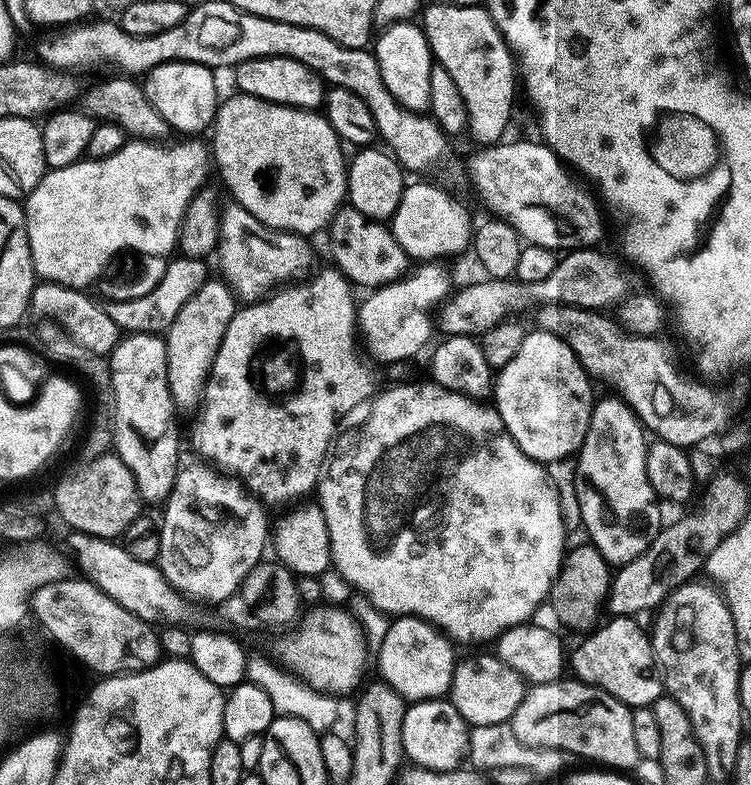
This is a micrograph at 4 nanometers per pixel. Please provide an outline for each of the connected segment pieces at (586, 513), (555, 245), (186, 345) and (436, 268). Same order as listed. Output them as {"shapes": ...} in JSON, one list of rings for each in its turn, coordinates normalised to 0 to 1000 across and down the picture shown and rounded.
{"shapes":[[[[808,502],[792,511],[786,527],[786,543],[780,548],[780,558],[775,563],[766,582],[767,628],[772,646],[772,668],[783,676],[782,687],[807,711],[812,721],[824,721],[834,716],[844,716],[850,706],[855,706],[866,696],[881,671],[879,662],[880,638],[876,636],[876,622],[866,614],[860,604],[860,583],[864,562],[858,561],[860,546],[852,539],[836,513],[820,502]]],[[[679,178],[640,187],[623,204],[623,229],[655,269],[651,271],[674,282],[694,307],[706,311],[736,318],[794,316],[804,301],[804,275],[790,241],[768,227],[728,183]]],[[[278,354],[246,390],[237,395],[232,410],[218,424],[222,436],[222,482],[226,487],[226,502],[241,526],[260,526],[266,506],[272,502],[290,442],[316,391],[317,383],[305,363],[297,355]]],[[[586,334],[555,335],[533,355],[491,371],[486,376],[490,378],[478,383],[477,423],[491,455],[527,464],[531,459],[551,457],[565,442],[569,445],[577,437],[578,399],[605,371],[591,339]]]]}

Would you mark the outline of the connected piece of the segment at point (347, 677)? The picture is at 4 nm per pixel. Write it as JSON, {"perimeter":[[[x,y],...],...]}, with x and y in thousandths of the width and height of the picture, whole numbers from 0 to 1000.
{"perimeter":[[[426,772],[411,773],[415,776],[409,776],[387,803],[369,809],[373,811],[368,815],[366,839],[374,851],[390,856],[418,879],[449,889],[457,888],[457,882],[473,883],[486,865],[485,850],[493,846],[493,822],[485,799],[462,773],[421,773]]]}

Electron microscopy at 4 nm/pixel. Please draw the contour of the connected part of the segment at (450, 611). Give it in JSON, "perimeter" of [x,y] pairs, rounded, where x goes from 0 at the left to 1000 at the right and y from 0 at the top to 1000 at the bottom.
{"perimeter":[[[569,492],[570,494],[517,494],[499,506],[494,516],[495,526],[490,530],[490,545],[479,550],[479,557],[470,566],[463,566],[453,577],[438,585],[434,591],[434,604],[427,605],[423,618],[423,645],[429,655],[437,659],[437,679],[439,680],[439,706],[445,710],[445,729],[449,729],[455,738],[471,748],[479,749],[478,754],[495,769],[499,769],[505,780],[529,785],[555,785],[563,790],[574,790],[578,799],[585,800],[598,815],[613,820],[650,820],[654,822],[662,810],[668,809],[679,797],[690,797],[694,792],[703,792],[710,789],[714,780],[714,769],[726,768],[727,762],[735,758],[735,741],[746,730],[748,717],[748,697],[746,698],[746,673],[748,674],[748,659],[746,656],[746,636],[735,620],[735,611],[727,605],[726,597],[715,592],[714,587],[703,585],[700,578],[690,573],[690,568],[682,563],[671,549],[671,540],[664,535],[659,524],[652,522],[651,516],[644,512],[630,512],[625,504],[609,504],[607,501],[585,492]]]}

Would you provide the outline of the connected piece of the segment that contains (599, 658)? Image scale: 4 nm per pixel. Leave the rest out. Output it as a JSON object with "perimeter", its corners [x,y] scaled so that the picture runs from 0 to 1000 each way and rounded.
{"perimeter":[[[840,785],[806,789],[798,799],[784,804],[779,809],[784,810],[759,831],[759,856],[766,865],[799,876],[840,903],[862,902],[881,884],[881,862],[874,850],[868,817],[852,792]]]}

